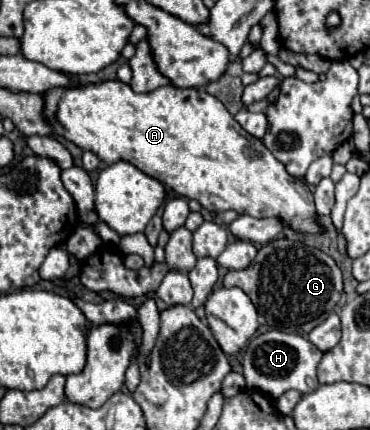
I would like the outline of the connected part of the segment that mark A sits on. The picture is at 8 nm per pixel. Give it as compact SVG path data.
M104 81L82 85L80 89L52 89L44 101L44 115L54 127L54 133L82 149L94 151L104 163L128 161L186 199L198 201L208 211L218 213L232 209L238 215L254 215L258 219L278 215L278 219L286 219L286 227L298 233L322 233L318 215L314 215L314 195L308 185L292 177L286 167L274 159L266 145L248 135L228 109L204 89L178 89L174 85L166 85L150 93L134 93L130 85L122 81Z

